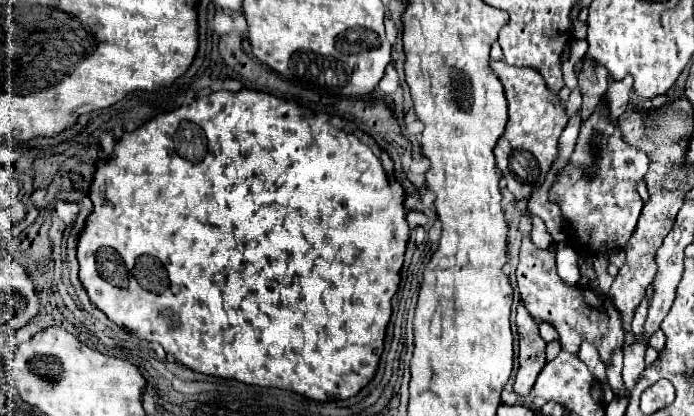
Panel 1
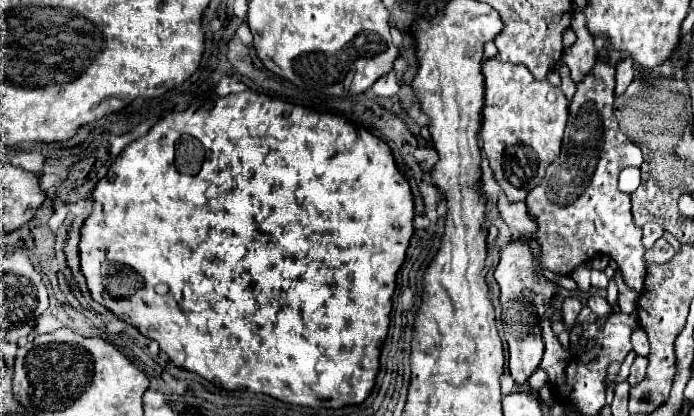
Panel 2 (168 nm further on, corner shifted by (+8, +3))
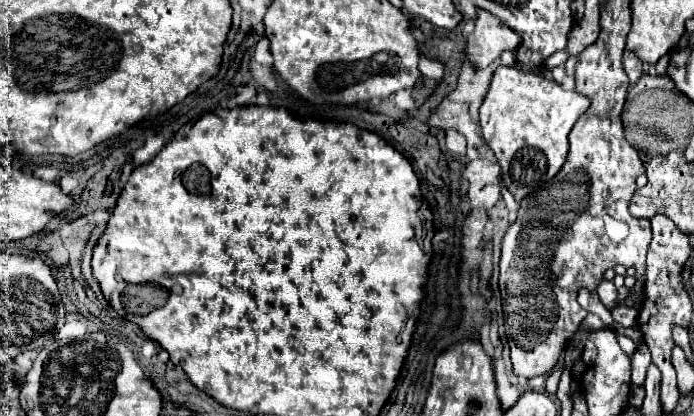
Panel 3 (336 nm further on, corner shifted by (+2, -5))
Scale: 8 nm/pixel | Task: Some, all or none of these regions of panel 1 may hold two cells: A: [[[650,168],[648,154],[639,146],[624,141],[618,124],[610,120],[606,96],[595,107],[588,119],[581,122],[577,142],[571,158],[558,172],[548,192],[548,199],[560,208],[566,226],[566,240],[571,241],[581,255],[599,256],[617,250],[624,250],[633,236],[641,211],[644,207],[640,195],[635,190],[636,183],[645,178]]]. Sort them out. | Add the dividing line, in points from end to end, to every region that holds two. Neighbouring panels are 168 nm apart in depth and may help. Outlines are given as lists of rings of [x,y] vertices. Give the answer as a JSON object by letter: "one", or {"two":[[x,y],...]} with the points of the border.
{"A":"one"}

